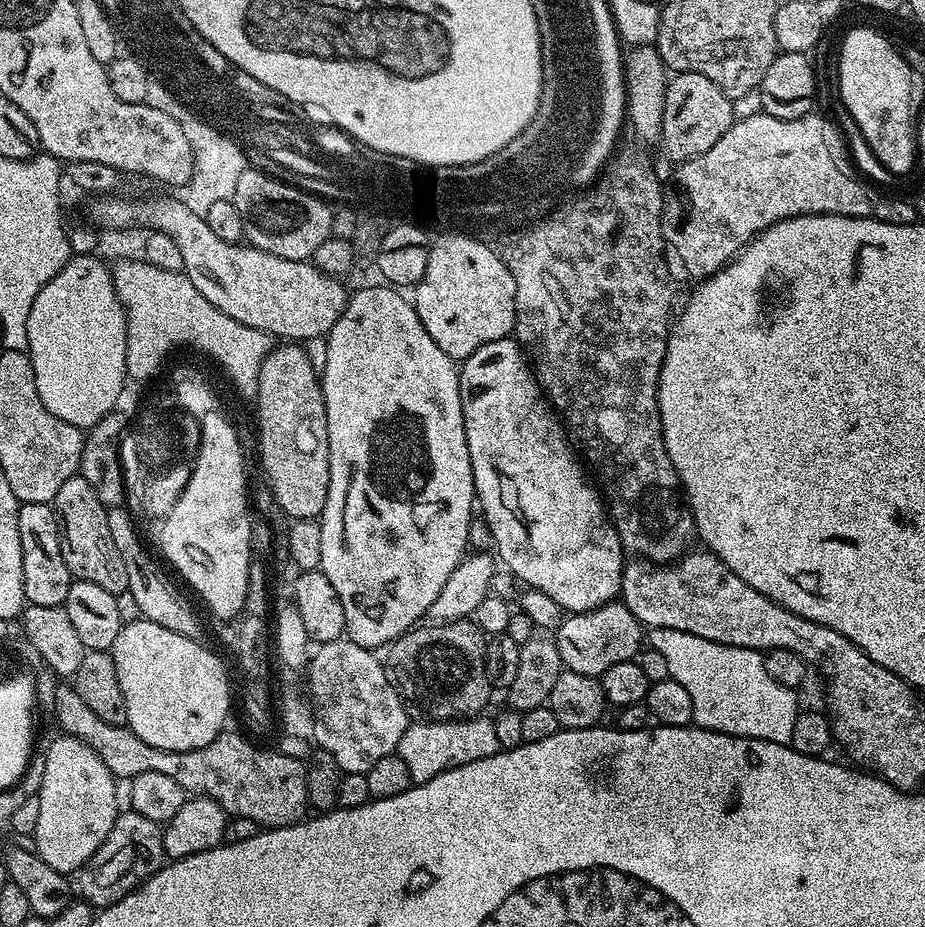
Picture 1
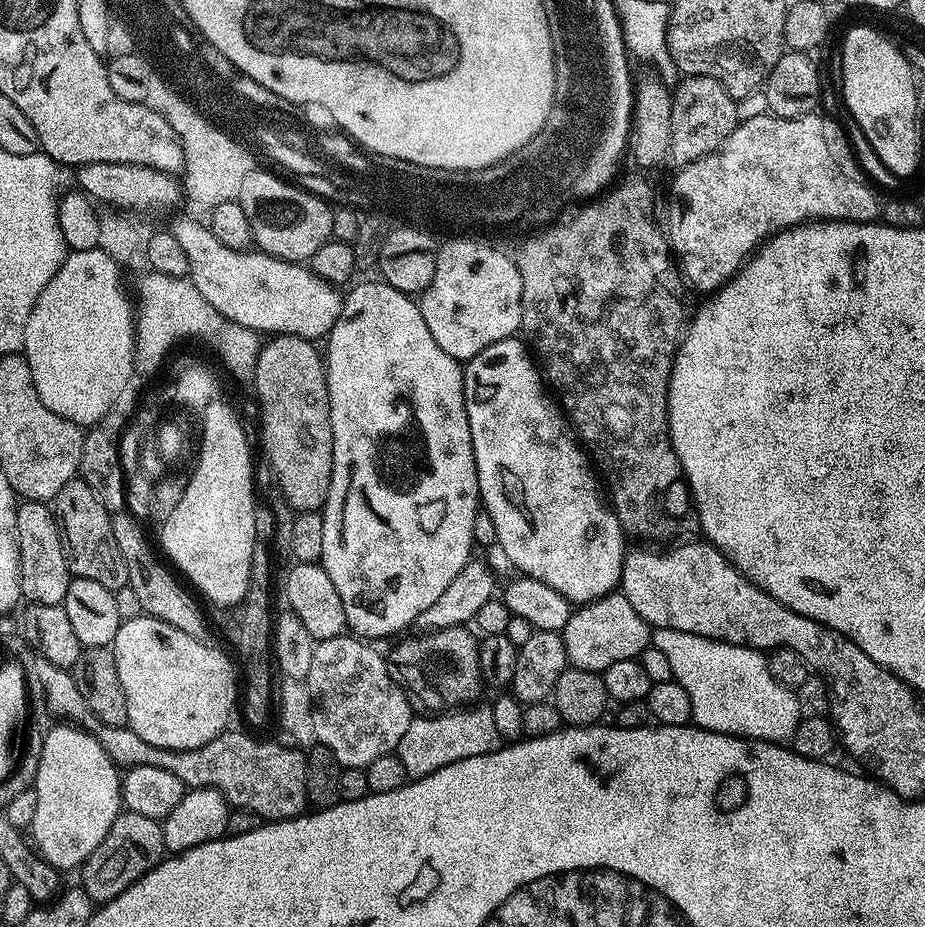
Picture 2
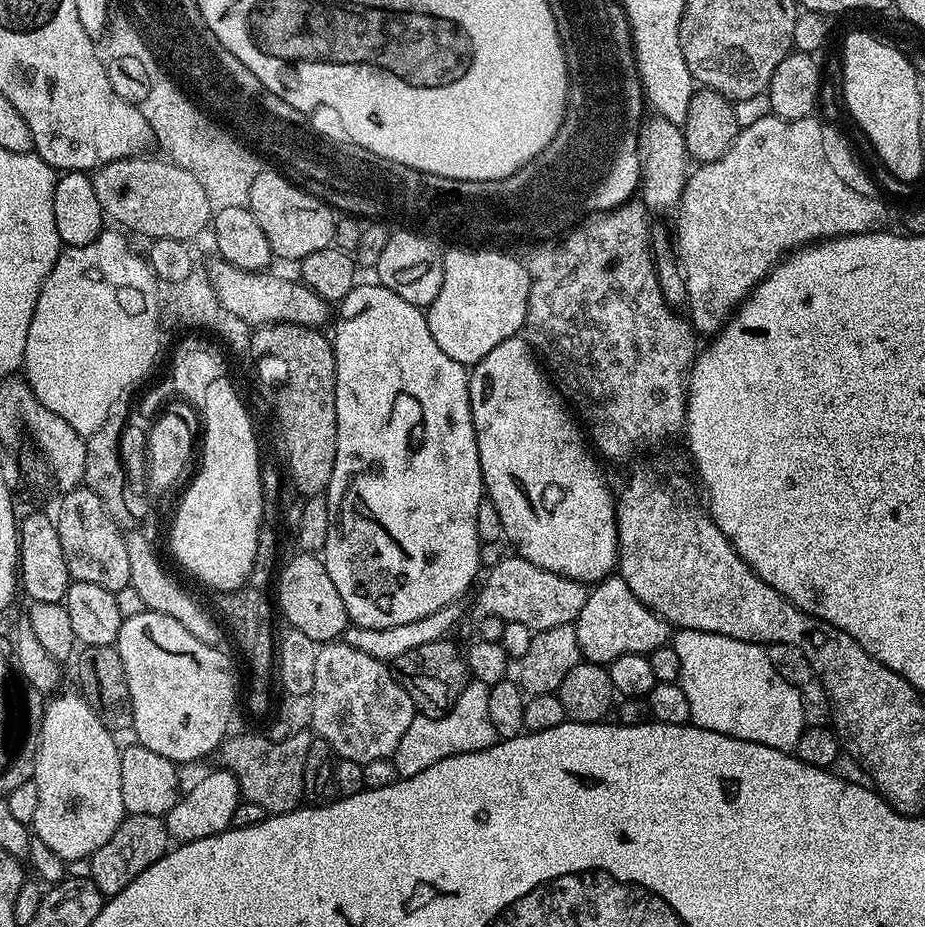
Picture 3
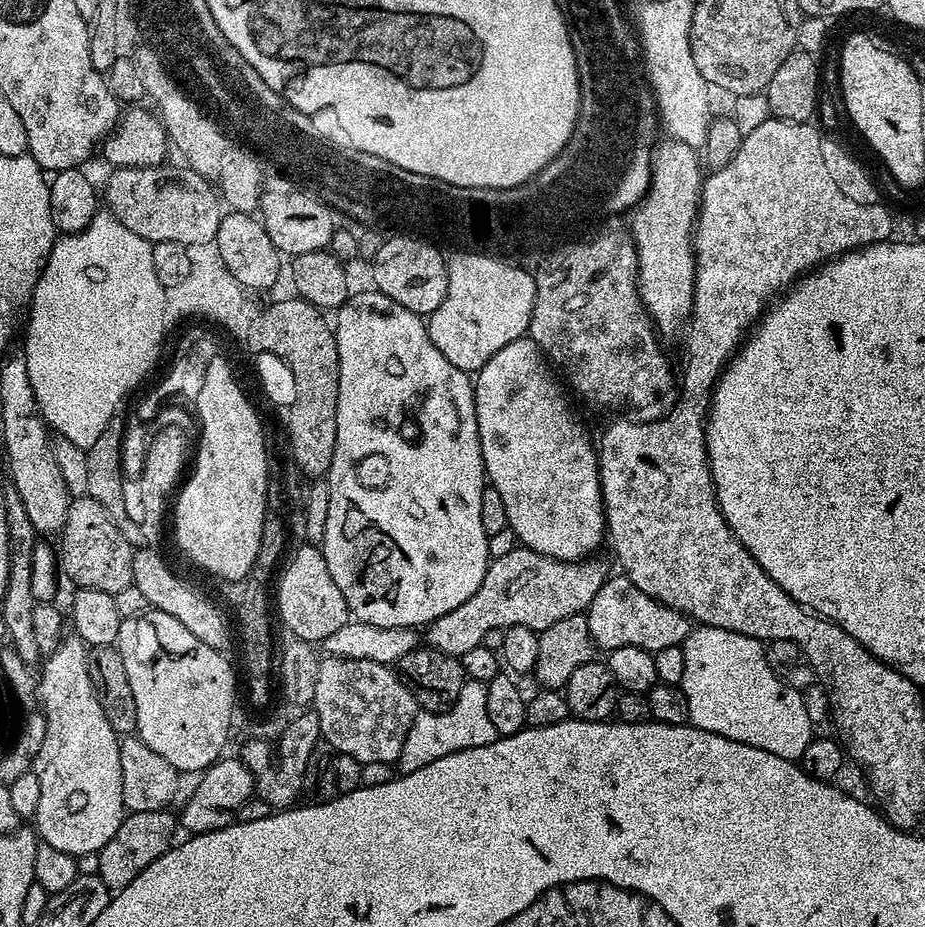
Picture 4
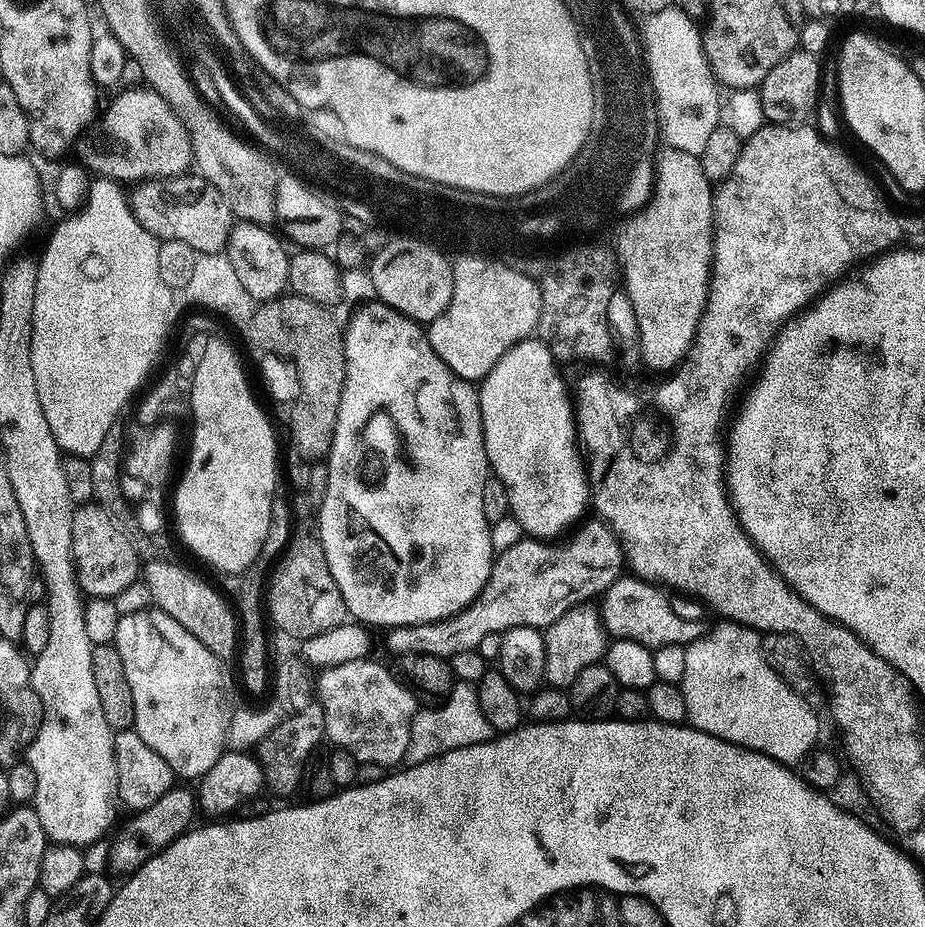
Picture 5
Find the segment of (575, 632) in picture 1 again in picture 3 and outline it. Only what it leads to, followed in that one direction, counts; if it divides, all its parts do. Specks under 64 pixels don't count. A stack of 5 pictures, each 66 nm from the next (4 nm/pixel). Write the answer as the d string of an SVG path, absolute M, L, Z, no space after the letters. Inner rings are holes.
M618 574L599 581L589 591L586 606L582 606L574 623L580 655L589 664L607 666L622 654L647 654L665 647L670 640L670 626L639 600Z

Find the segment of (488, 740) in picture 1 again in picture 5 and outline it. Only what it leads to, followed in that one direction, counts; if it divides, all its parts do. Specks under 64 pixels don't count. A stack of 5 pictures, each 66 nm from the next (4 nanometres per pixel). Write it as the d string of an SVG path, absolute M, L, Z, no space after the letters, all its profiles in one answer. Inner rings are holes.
M453 683L452 691L437 704L440 704L437 708L421 707L413 718L410 726L410 746L406 746L403 758L405 765L421 764L450 750L474 746L493 739L492 727L490 722L486 722L486 714L482 714L482 706L478 706L478 694L473 685Z

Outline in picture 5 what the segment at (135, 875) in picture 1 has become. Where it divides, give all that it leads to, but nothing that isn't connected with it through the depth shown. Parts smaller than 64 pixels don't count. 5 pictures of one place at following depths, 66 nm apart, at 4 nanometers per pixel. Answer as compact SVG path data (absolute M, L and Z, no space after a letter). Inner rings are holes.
M173 786L162 798L158 798L158 802L154 802L154 806L146 806L146 810L129 815L124 829L116 837L111 837L112 845L108 848L108 864L114 871L123 874L135 872L152 857L153 852L160 852L170 846L193 827L192 815L197 815L198 800L193 789L191 792L188 788L191 787Z

